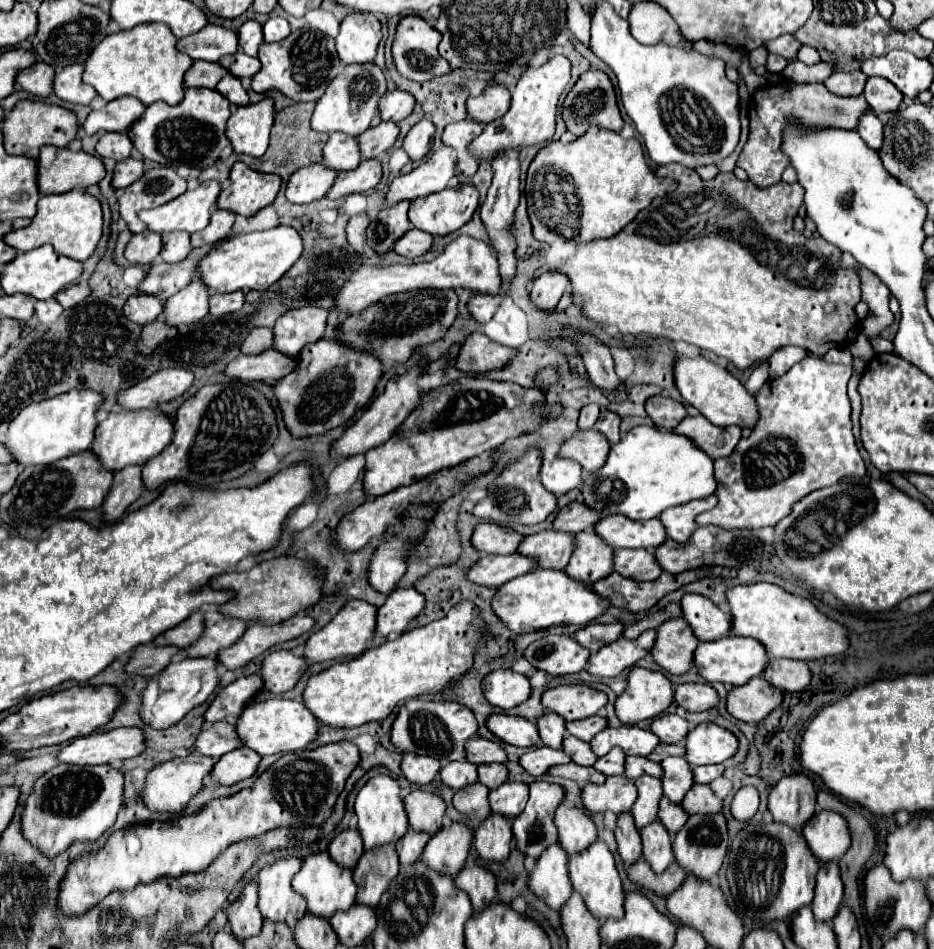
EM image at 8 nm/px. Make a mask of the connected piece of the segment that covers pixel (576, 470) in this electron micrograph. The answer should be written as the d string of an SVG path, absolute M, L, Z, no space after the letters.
M554 459L544 461L540 469L540 479L544 487L556 495L564 495L580 485L582 467L572 459Z

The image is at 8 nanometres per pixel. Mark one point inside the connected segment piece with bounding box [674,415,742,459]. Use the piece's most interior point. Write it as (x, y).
(716, 443)

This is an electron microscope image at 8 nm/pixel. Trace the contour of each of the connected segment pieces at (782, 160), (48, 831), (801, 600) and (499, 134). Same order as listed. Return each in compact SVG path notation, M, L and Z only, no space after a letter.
M780 79L774 85L766 85L752 95L750 101L750 135L748 141L736 161L748 173L748 179L756 183L760 189L766 189L780 181L782 171L788 167L788 157L780 151L782 131L786 117L796 117L800 123L810 127L840 127L840 129L856 129L860 111L866 111L868 105L864 97L838 97L832 95L824 83L792 83Z
M58 765L44 773L26 801L22 835L54 859L74 841L96 841L116 821L124 799L124 773L112 765Z
M772 583L736 585L728 589L726 595L734 619L732 633L762 641L770 657L810 661L842 655L848 649L848 629L832 617L824 615L808 597L788 593Z
M552 57L542 67L532 65L526 67L512 93L512 105L508 113L502 119L492 121L492 125L484 127L482 135L476 137L476 141L472 141L470 153L474 153L480 161L486 161L492 159L498 151L510 147L528 147L534 143L550 141L556 127L560 95L564 93L568 81L570 81L570 61L566 57Z

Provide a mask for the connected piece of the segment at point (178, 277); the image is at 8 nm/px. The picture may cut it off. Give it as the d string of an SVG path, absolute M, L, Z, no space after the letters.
M204 245L200 249L192 249L190 255L176 265L168 265L168 263L152 265L148 277L142 281L138 291L156 295L162 301L166 301L196 277L196 265L200 265L200 257L204 257L204 253L210 253L214 247L216 245Z

